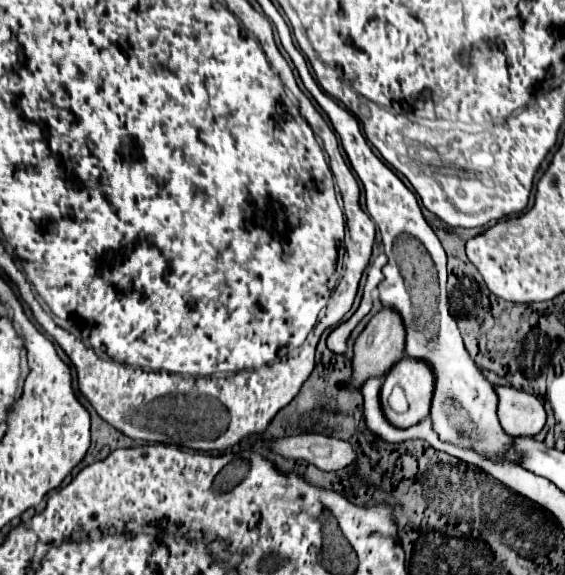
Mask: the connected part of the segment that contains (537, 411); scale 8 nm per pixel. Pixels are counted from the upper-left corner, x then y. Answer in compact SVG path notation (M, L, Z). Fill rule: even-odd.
M496 387L498 419L512 437L536 437L546 425L544 405L530 393L514 387Z

